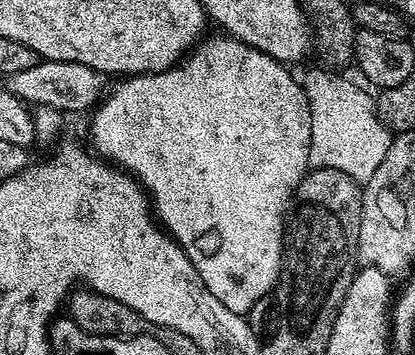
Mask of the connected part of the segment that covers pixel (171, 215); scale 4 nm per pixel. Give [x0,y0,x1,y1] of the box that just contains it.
[89,35,311,315]

